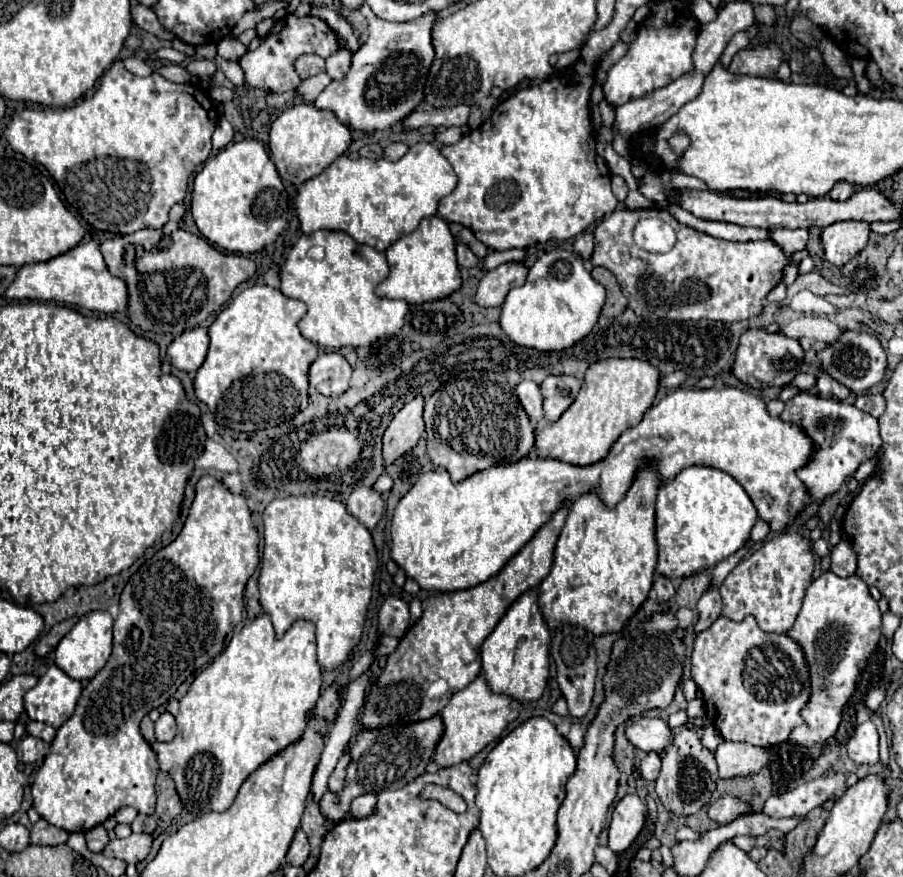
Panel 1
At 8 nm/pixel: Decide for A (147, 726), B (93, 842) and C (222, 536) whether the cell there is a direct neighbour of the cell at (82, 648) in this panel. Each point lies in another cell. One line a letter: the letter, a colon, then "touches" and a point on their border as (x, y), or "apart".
A: apart
B: apart
C: touches (109, 654)

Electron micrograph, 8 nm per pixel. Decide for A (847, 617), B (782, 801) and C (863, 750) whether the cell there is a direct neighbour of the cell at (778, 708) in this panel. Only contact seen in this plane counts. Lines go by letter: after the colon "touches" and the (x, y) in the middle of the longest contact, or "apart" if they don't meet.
A: touches (810, 684)
B: apart
C: apart

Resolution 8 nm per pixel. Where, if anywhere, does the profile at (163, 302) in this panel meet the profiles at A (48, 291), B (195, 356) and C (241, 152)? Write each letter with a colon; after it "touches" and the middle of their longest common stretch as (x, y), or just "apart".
A: touches (114, 275)
B: touches (189, 329)
C: touches (224, 250)

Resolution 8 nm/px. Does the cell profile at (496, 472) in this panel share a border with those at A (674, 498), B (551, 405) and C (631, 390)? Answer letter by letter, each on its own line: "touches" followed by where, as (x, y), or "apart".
A: touches (729, 475)
B: apart
C: touches (605, 456)

